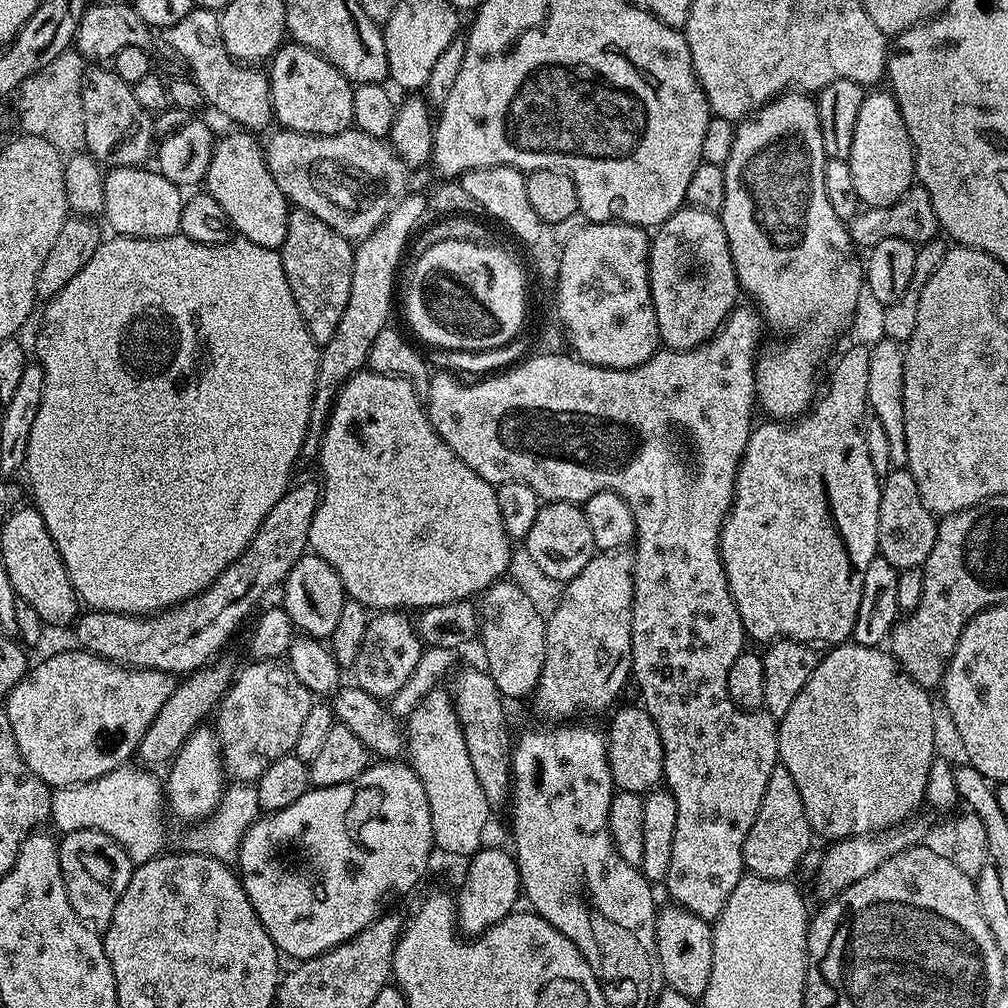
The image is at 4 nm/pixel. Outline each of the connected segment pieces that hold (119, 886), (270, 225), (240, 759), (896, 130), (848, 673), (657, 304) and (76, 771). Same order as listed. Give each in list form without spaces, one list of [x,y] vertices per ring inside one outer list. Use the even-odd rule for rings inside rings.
[[[97,828],[63,833],[58,843],[62,878],[70,906],[74,906],[74,914],[78,914],[87,928],[102,934],[110,926],[110,918],[114,918],[114,906],[118,906],[118,898],[122,898],[122,890],[126,890],[130,882],[133,862],[117,840]]]
[[[232,130],[229,136],[221,135],[216,141],[216,148],[212,151],[210,158],[210,170],[206,181],[206,190],[222,206],[229,225],[237,228],[239,235],[245,240],[254,242],[258,246],[280,249],[286,238],[286,226],[288,225],[288,214],[290,205],[288,199],[278,190],[278,182],[274,182],[274,174],[270,174],[268,164],[265,160],[265,149],[262,147],[255,135],[247,130]]]
[[[253,659],[250,664],[246,665],[244,669],[235,673],[232,686],[228,689],[228,693],[224,695],[223,700],[218,705],[218,711],[215,713],[214,731],[220,744],[220,756],[223,760],[223,768],[225,773],[233,781],[236,782],[255,782],[259,780],[260,775],[272,765],[275,760],[283,756],[295,753],[296,743],[298,742],[298,733],[302,731],[302,726],[306,723],[306,714],[310,714],[314,703],[314,694],[310,690],[306,690],[306,686],[302,686],[302,682],[298,682],[298,678],[294,678],[294,674],[289,670],[287,663],[277,662],[274,660],[257,660]]]
[[[872,90],[865,95],[862,102],[862,110],[858,110],[858,122],[854,126],[854,142],[852,143],[852,149],[848,155],[848,165],[850,166],[850,174],[854,178],[854,190],[858,190],[858,198],[861,205],[877,208],[878,206],[890,206],[894,202],[898,202],[902,198],[902,194],[906,194],[908,189],[913,187],[914,177],[916,174],[916,157],[912,155],[912,143],[908,137],[908,131],[906,130],[906,122],[902,122],[902,114],[898,110],[898,102],[893,98],[891,91],[883,90],[884,92],[876,92],[880,90]]]
[[[845,642],[829,647],[828,652],[819,657],[814,674],[798,690],[798,698],[790,705],[790,710],[779,717],[776,729],[776,741],[778,742],[778,760],[786,769],[790,770],[790,778],[794,778],[794,786],[798,786],[798,794],[802,794],[802,806],[806,806],[806,818],[810,822],[813,833],[817,837],[825,836],[825,841],[845,840],[851,836],[871,836],[874,832],[884,832],[888,828],[904,823],[913,815],[912,812],[919,804],[925,803],[924,791],[926,790],[926,778],[930,774],[932,761],[937,759],[936,752],[936,712],[932,709],[932,700],[929,689],[924,688],[914,678],[910,678],[901,670],[899,662],[892,657],[891,651],[883,647],[862,646],[855,642]]]
[[[685,206],[655,229],[648,250],[648,277],[654,314],[658,318],[661,345],[668,350],[679,350],[696,348],[699,344],[706,343],[724,325],[729,312],[738,304],[736,300],[738,285],[730,254],[730,242],[726,242],[726,230],[722,226],[719,215]]]
[[[75,651],[56,652],[53,656],[46,657],[37,668],[36,665],[29,667],[28,673],[21,678],[18,686],[14,686],[8,692],[6,703],[3,705],[10,718],[10,730],[14,730],[14,742],[18,742],[18,750],[22,754],[26,766],[30,766],[30,770],[34,770],[34,774],[38,774],[38,778],[42,778],[42,782],[46,782],[48,787],[53,790],[97,780],[102,778],[102,774],[110,774],[123,769],[127,765],[124,763],[131,756],[133,759],[137,755],[146,730],[150,730],[150,722],[154,722],[154,718],[158,718],[158,710],[162,710],[162,706],[166,706],[166,698],[170,698],[170,694],[174,694],[178,683],[177,677],[173,676],[171,672],[150,670],[149,668],[130,668],[126,664],[116,664],[112,660],[95,656],[92,652]]]

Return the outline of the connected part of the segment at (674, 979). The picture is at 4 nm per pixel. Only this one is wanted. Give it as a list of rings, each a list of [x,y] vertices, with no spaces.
[[[679,906],[661,907],[656,914],[656,949],[660,959],[660,973],[667,987],[686,994],[686,998],[699,1001],[706,986],[710,986],[710,966],[714,966],[712,924],[690,914]]]

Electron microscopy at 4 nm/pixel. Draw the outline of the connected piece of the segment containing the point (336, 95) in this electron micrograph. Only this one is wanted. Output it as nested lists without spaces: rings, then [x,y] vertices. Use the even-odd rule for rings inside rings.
[[[285,42],[276,49],[271,64],[267,73],[272,87],[272,115],[281,129],[329,136],[353,127],[353,85],[326,58],[301,44]]]

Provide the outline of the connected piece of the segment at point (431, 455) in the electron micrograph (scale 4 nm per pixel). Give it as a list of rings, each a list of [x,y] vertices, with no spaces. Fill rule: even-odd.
[[[361,370],[353,374],[340,387],[336,401],[332,403],[332,413],[324,436],[320,439],[319,464],[321,476],[319,479],[322,481],[320,505],[310,522],[308,546],[315,555],[330,562],[330,566],[334,566],[338,578],[342,578],[345,593],[351,599],[362,602],[365,608],[369,610],[412,610],[408,608],[423,610],[430,606],[449,604],[455,600],[472,600],[479,597],[490,585],[495,584],[507,573],[504,571],[507,570],[508,563],[512,560],[513,545],[502,526],[502,514],[498,514],[495,487],[490,482],[478,478],[478,474],[474,474],[474,470],[470,470],[470,466],[466,466],[466,462],[462,462],[462,458],[458,458],[458,454],[454,454],[454,450],[450,450],[450,446],[442,442],[442,438],[428,421],[428,414],[421,397],[417,396],[414,386],[406,378],[387,376],[371,370]]]

